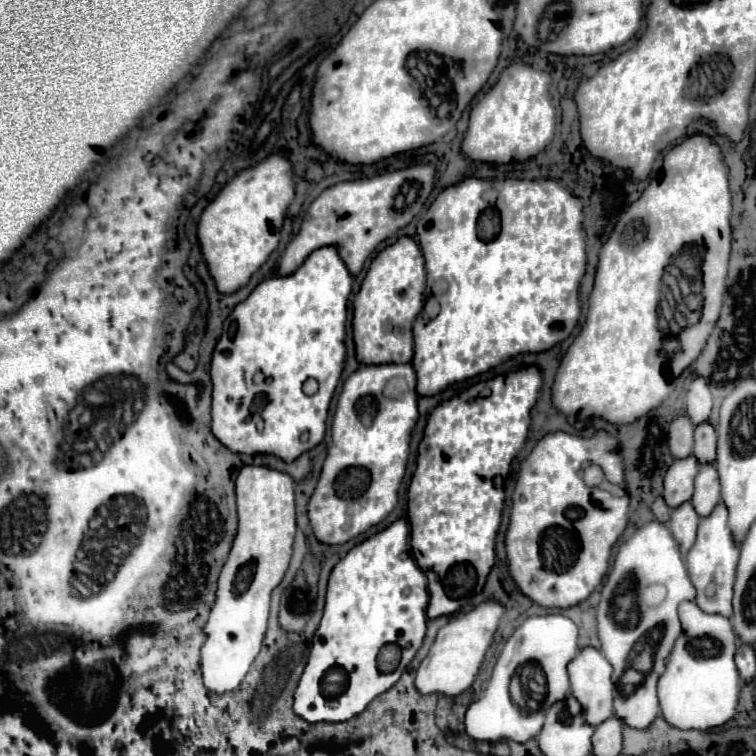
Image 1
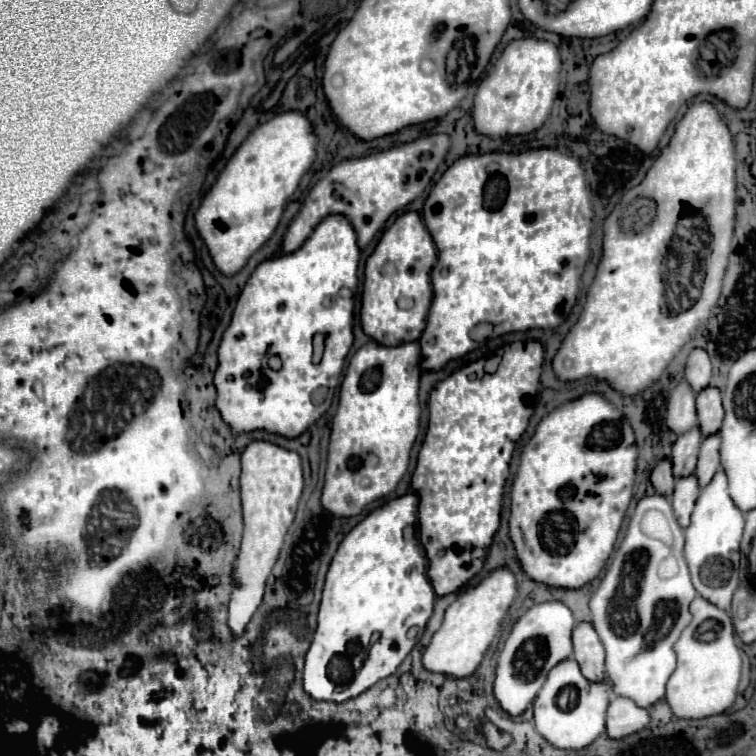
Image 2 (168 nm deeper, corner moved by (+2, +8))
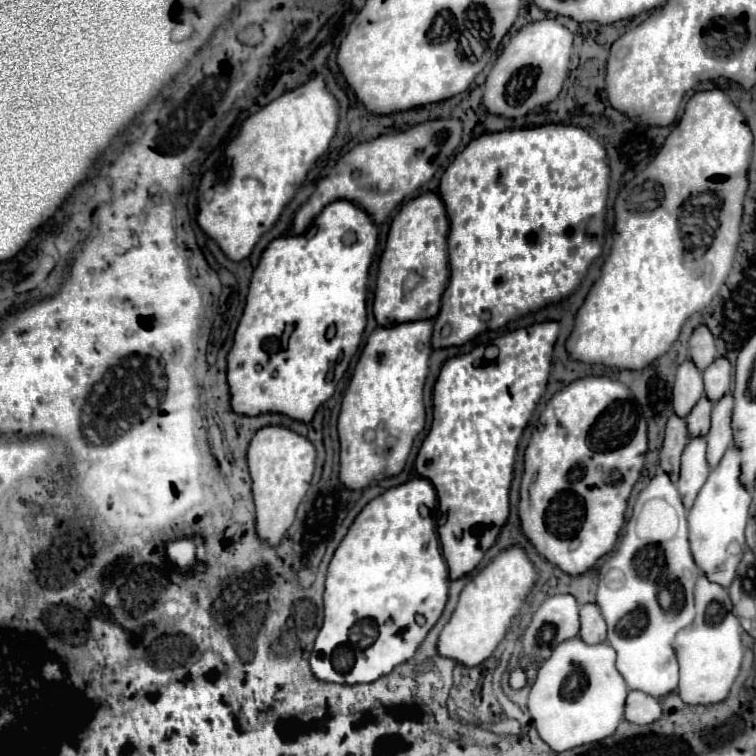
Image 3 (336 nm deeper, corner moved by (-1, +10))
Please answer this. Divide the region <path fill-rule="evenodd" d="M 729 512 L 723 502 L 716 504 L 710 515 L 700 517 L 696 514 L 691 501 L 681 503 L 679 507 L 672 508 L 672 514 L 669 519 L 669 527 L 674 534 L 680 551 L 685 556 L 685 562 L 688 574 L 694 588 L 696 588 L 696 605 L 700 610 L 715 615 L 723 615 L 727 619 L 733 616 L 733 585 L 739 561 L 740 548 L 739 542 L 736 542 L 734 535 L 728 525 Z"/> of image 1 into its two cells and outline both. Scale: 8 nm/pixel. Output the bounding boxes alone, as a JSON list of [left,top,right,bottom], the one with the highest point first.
[[669,501,700,556],[685,502,740,619]]

